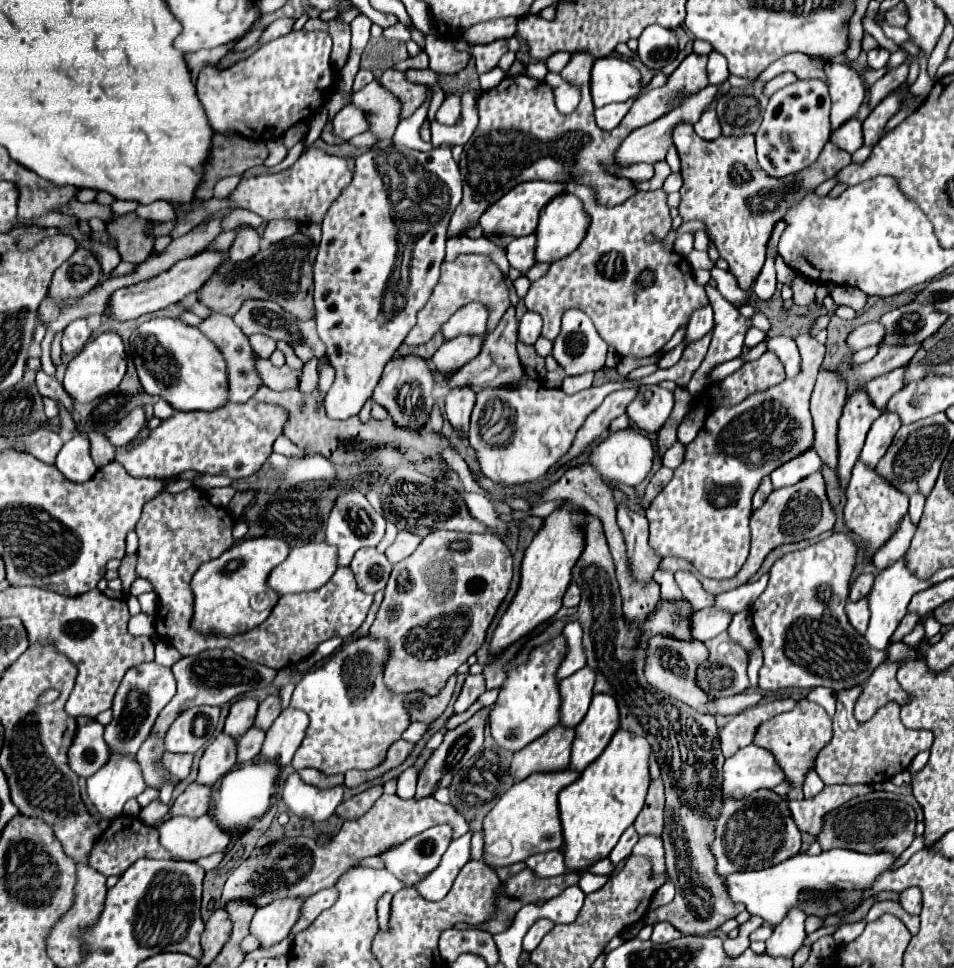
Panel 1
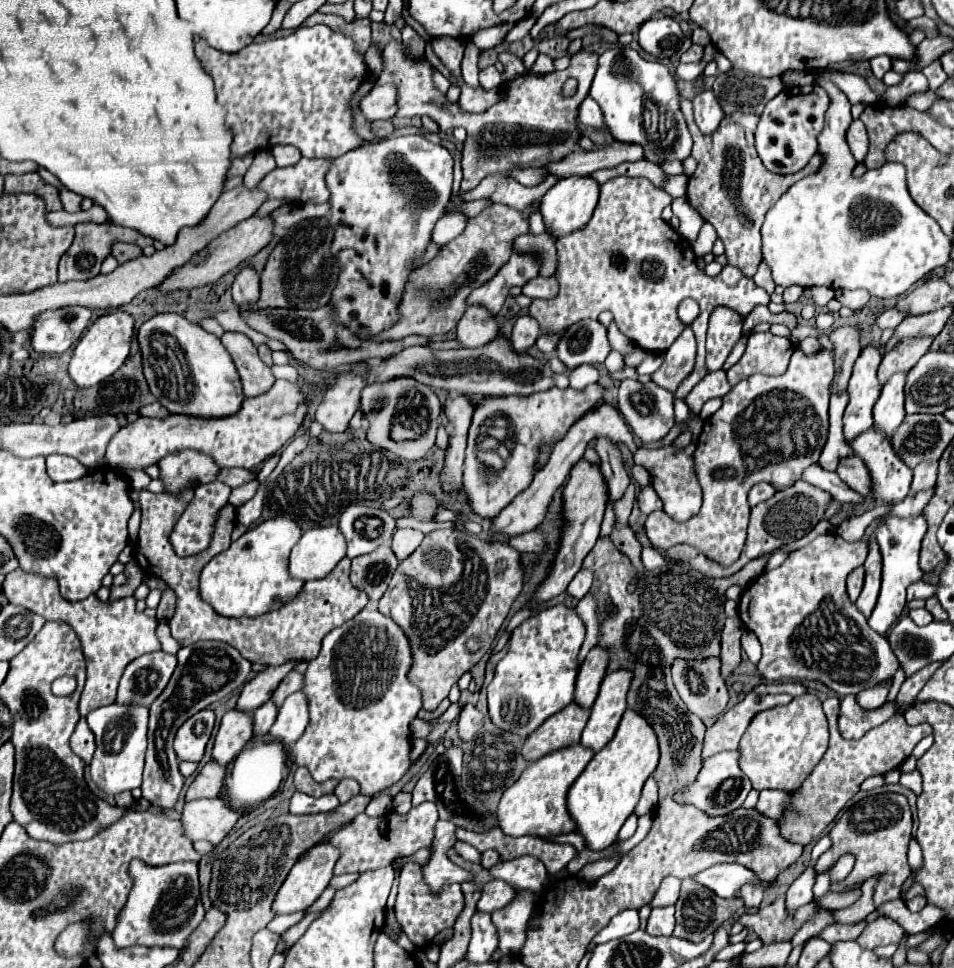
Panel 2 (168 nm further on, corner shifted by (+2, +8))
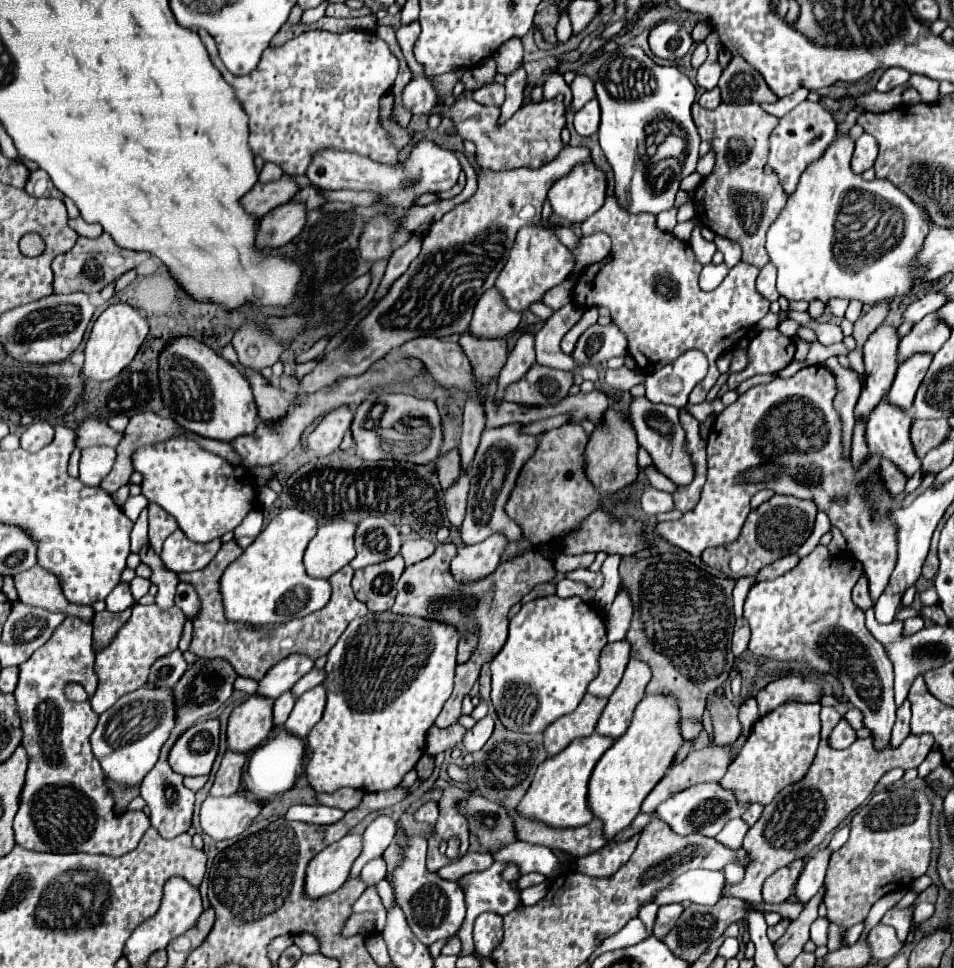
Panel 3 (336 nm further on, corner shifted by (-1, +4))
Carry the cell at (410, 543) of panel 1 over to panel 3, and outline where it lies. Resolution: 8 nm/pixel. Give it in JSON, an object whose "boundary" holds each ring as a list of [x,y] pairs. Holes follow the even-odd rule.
{"boundary":[[[415,538],[415,540],[407,540],[407,542],[403,542],[399,554],[405,558],[405,564],[411,566],[411,564],[421,562],[423,558],[431,556],[433,550],[435,550],[435,544],[433,544],[433,542],[425,540],[425,538]]]}

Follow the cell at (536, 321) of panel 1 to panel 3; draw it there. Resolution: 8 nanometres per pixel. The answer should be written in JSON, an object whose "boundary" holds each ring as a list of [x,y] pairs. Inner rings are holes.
{"boundary":[[[525,332],[519,336],[515,348],[509,352],[507,362],[499,374],[499,388],[497,388],[497,400],[503,398],[505,386],[511,382],[521,380],[521,376],[535,364],[535,336]]]}

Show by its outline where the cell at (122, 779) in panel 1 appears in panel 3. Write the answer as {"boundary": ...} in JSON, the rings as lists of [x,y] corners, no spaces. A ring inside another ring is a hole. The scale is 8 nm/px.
{"boundary":[[[137,688],[121,696],[107,712],[99,716],[99,722],[91,734],[93,756],[99,760],[105,778],[125,788],[137,786],[145,774],[155,766],[159,750],[173,728],[173,696],[171,690]]]}

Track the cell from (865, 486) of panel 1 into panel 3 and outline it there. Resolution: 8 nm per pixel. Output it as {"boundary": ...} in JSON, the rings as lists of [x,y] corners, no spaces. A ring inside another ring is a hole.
{"boundary":[[[883,398],[877,410],[869,416],[865,428],[869,452],[891,460],[907,478],[921,468],[921,462],[909,442],[911,422],[913,418],[907,412],[893,408],[887,398]]]}

